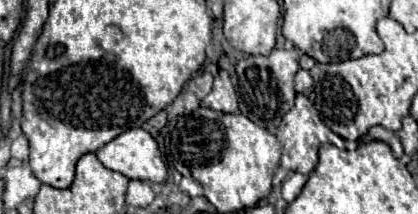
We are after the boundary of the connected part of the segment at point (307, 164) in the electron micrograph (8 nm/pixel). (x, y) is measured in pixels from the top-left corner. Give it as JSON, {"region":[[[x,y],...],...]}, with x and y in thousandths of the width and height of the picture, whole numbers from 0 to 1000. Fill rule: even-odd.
{"region":[[[708,439],[708,486],[703,505],[675,551],[675,579],[665,589],[660,617],[670,673],[675,673],[675,776],[684,794],[703,794],[718,813],[742,813],[751,776],[761,766],[761,692],[775,664],[794,664],[799,682],[821,701],[828,692],[828,664],[809,626],[799,626],[761,542],[756,505],[727,439]]]}

